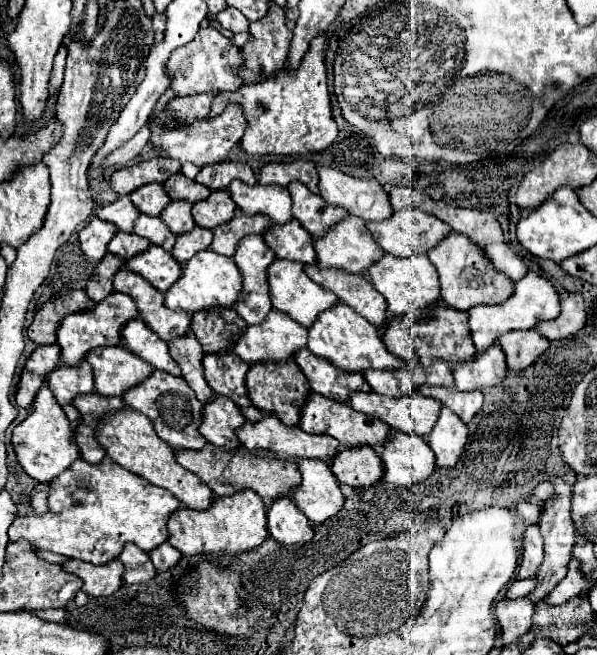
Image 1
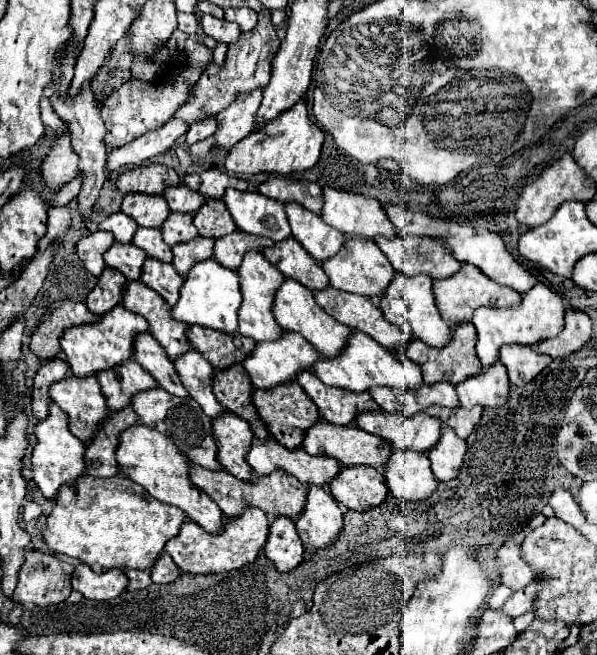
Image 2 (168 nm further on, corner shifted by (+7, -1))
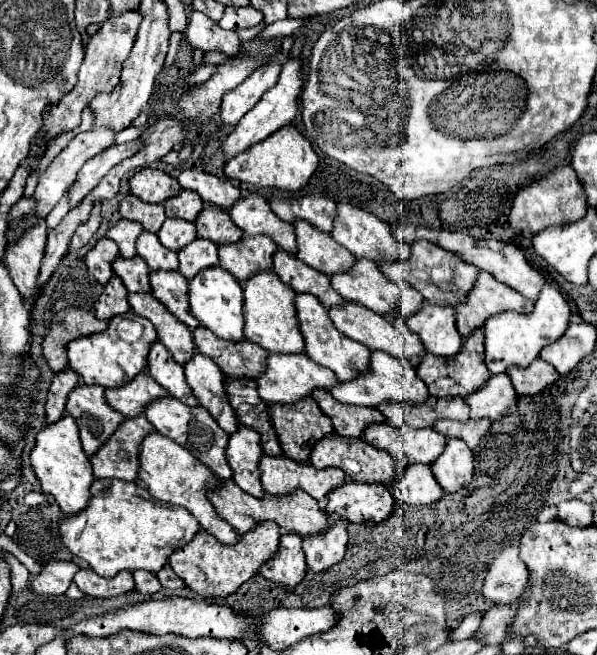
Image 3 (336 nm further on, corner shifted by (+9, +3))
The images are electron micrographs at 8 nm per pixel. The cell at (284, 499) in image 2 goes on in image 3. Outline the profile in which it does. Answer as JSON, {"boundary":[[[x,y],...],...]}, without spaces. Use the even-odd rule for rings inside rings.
{"boundary":[[[218,479],[218,487],[208,491],[208,499],[212,501],[214,509],[218,511],[218,515],[228,521],[240,535],[250,531],[252,525],[256,525],[256,521],[274,521],[282,527],[282,531],[290,531],[290,533],[298,533],[298,535],[314,535],[326,529],[328,521],[326,521],[326,513],[320,509],[318,501],[312,499],[306,491],[292,491],[288,495],[264,495],[262,499],[256,499],[252,495],[248,495],[246,491],[242,491],[240,487],[236,487],[236,483],[232,479],[222,481]]]}

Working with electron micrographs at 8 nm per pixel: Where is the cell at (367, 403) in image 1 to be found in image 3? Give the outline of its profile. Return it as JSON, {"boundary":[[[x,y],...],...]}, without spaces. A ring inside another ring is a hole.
{"boundary":[[[372,423],[364,429],[364,439],[378,449],[396,457],[406,457],[408,463],[432,463],[446,447],[446,437],[432,427],[392,427],[392,423]]]}

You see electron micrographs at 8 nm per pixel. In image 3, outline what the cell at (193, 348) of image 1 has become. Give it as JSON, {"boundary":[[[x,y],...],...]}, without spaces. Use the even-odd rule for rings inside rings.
{"boundary":[[[196,353],[194,359],[184,365],[184,373],[186,383],[190,385],[198,403],[216,419],[216,423],[226,433],[234,433],[238,429],[238,419],[234,411],[230,413],[230,403],[224,391],[226,377],[220,367],[216,367],[212,359]]]}

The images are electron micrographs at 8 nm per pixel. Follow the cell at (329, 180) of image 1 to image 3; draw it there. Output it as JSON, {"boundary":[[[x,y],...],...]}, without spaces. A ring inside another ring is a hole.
{"boundary":[[[338,203],[336,207],[336,219],[334,219],[334,229],[330,233],[342,247],[346,247],[352,255],[356,257],[368,257],[372,261],[378,261],[380,255],[384,255],[384,261],[396,261],[396,259],[408,259],[410,255],[410,245],[404,243],[402,239],[396,239],[392,235],[392,227],[384,221],[380,221],[374,213],[356,207],[352,203]]]}

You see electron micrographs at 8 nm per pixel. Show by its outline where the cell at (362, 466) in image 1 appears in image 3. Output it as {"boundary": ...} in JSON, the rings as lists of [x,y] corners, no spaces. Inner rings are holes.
{"boundary":[[[346,479],[344,485],[328,493],[326,511],[352,523],[380,523],[394,507],[392,493],[382,483],[358,483]]]}

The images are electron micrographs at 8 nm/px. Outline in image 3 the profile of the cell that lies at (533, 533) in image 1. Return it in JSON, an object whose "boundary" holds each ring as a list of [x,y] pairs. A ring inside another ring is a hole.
{"boundary":[[[506,547],[492,563],[484,579],[484,597],[492,603],[512,603],[528,587],[528,569],[518,557],[518,547]]]}

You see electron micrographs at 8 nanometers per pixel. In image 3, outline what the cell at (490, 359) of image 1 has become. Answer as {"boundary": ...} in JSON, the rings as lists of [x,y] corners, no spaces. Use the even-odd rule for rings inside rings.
{"boundary":[[[506,373],[492,375],[488,383],[466,397],[472,419],[498,419],[516,411],[516,391]]]}

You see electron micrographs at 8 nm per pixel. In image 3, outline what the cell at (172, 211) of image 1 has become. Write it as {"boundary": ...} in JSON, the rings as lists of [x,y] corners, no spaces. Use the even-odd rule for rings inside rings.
{"boundary":[[[166,219],[158,231],[158,239],[170,251],[178,251],[196,239],[196,227],[186,219]]]}

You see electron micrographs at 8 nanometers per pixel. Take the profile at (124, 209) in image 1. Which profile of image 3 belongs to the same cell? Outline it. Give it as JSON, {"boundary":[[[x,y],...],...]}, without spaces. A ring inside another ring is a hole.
{"boundary":[[[120,219],[116,225],[112,225],[106,233],[108,239],[112,239],[122,257],[134,257],[136,255],[136,239],[144,229],[140,227],[140,223],[136,221],[128,221],[128,219]]]}

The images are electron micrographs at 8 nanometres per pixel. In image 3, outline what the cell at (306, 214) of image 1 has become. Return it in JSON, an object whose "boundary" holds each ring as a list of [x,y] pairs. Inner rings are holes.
{"boundary":[[[296,219],[294,227],[296,227],[296,243],[298,243],[296,255],[300,261],[326,275],[348,271],[352,267],[356,257],[348,249],[340,247],[340,243],[336,243],[330,233],[316,229],[312,223],[304,219]]]}

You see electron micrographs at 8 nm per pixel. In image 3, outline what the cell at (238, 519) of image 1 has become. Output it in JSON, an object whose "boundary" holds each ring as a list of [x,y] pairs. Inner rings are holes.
{"boundary":[[[272,521],[258,523],[252,531],[244,533],[236,545],[222,545],[218,539],[200,529],[190,543],[178,547],[170,555],[170,565],[174,573],[192,589],[204,597],[226,597],[234,593],[244,581],[248,581],[254,573],[258,573],[260,565],[266,563],[278,549],[280,527]]]}

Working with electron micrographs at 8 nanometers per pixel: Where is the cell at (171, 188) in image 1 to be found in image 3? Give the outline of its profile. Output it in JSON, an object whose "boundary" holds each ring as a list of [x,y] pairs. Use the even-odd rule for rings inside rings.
{"boundary":[[[182,189],[176,197],[166,199],[164,207],[166,207],[166,217],[182,217],[194,221],[202,209],[202,199],[200,195],[196,195],[196,191]]]}

